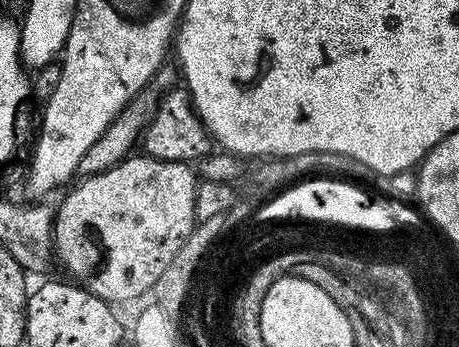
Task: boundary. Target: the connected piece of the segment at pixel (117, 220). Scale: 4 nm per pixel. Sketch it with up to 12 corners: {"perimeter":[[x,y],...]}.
{"perimeter":[[131,154],[71,187],[53,255],[111,306],[196,225],[189,163]]}

